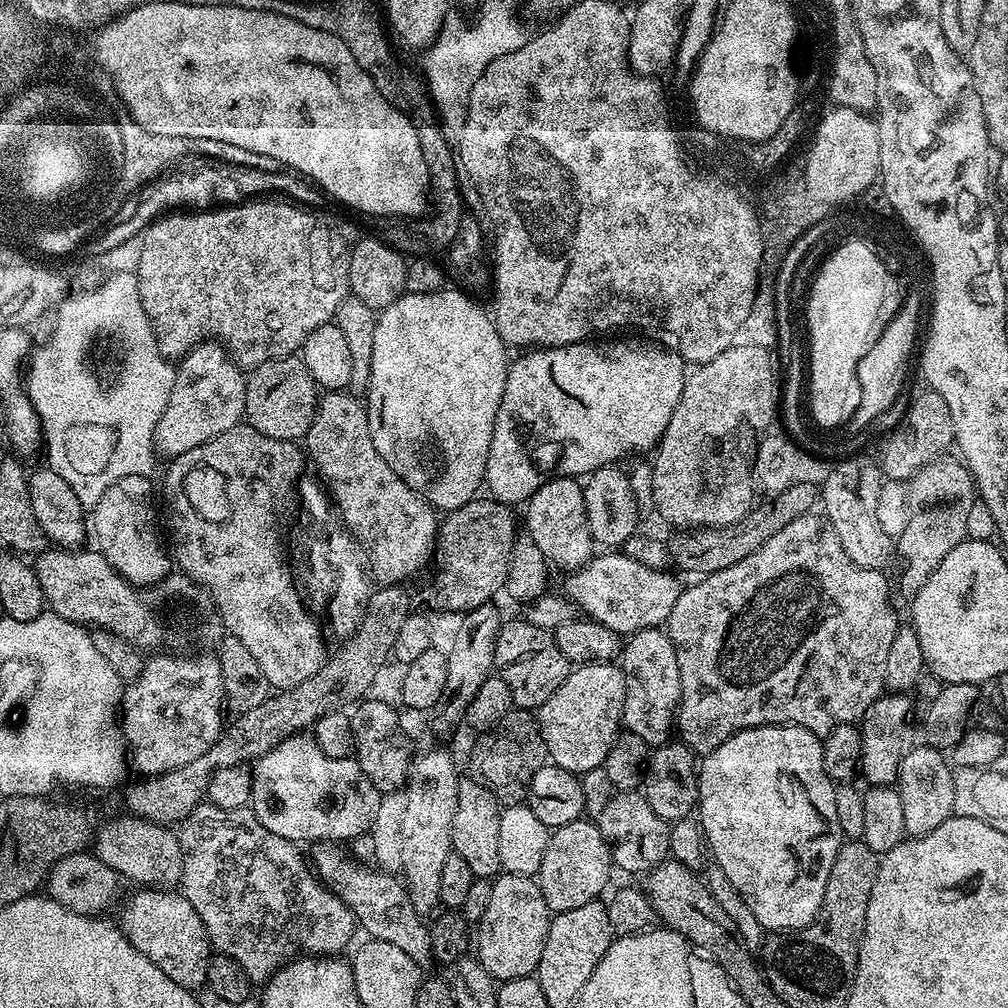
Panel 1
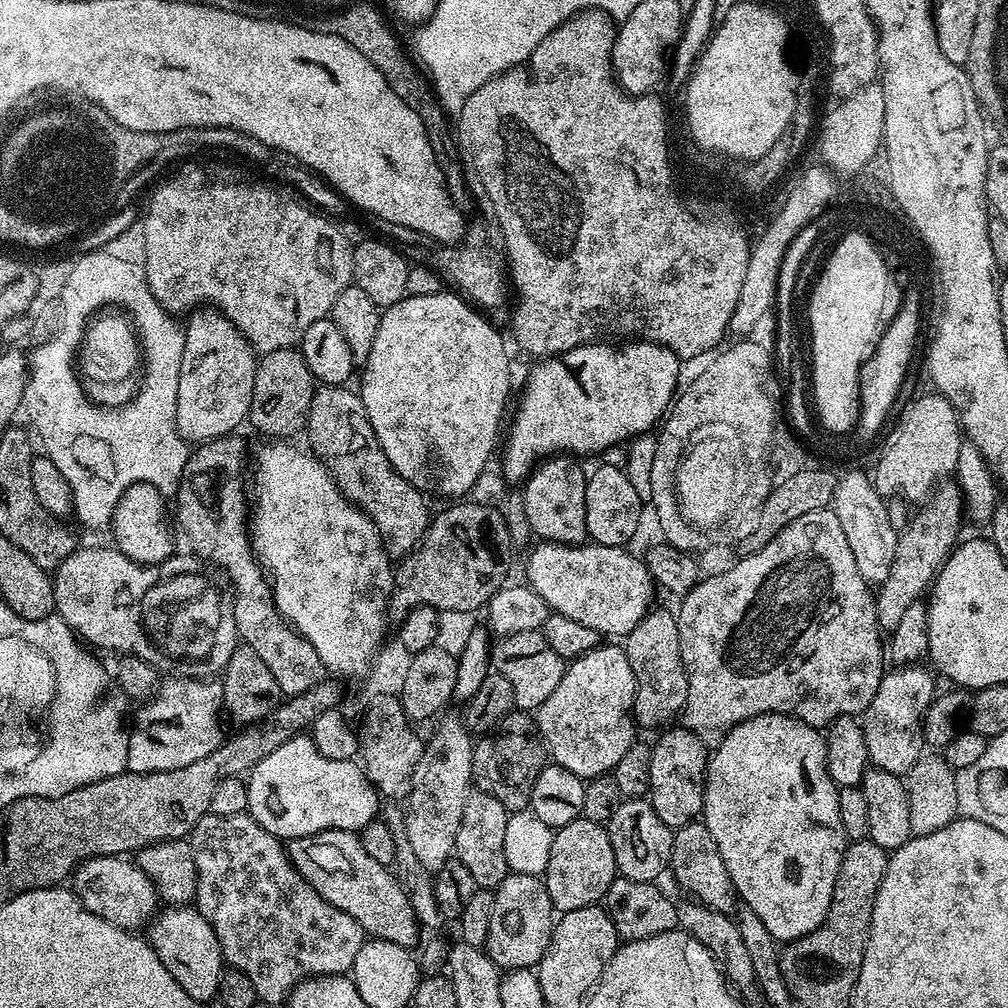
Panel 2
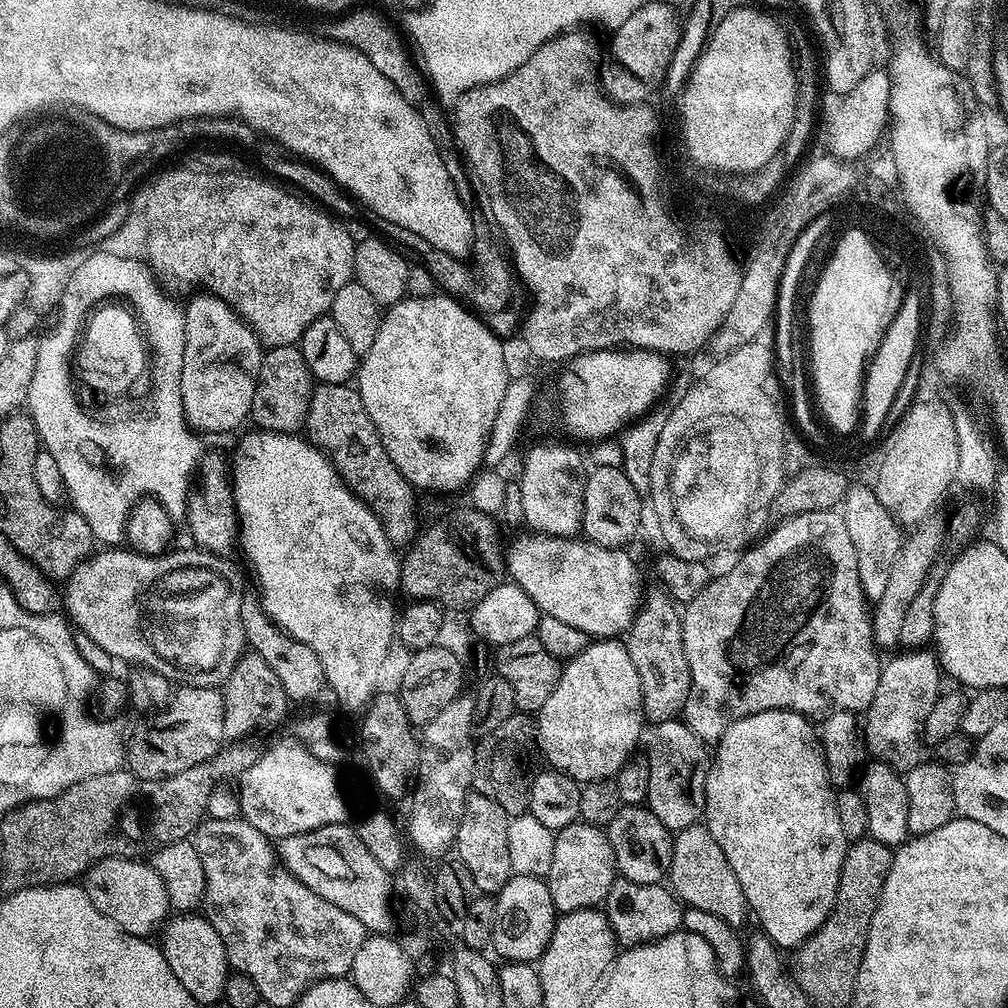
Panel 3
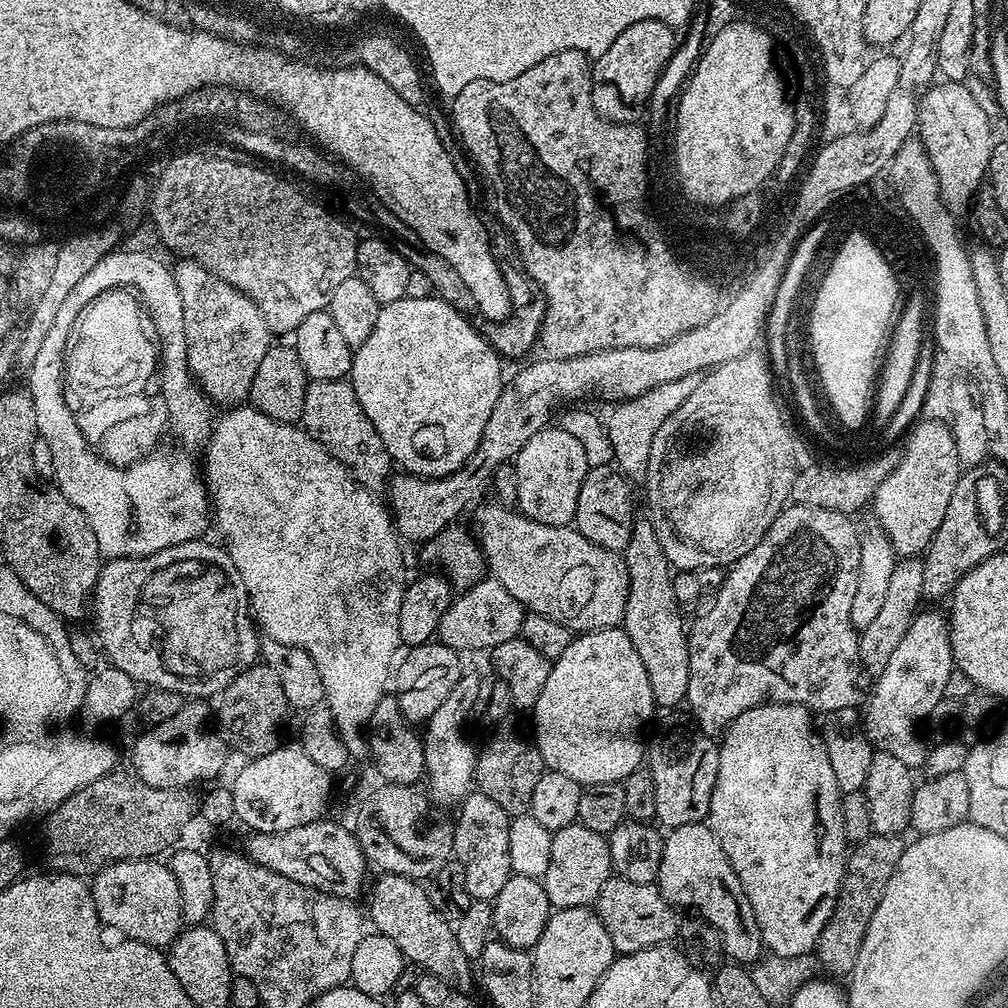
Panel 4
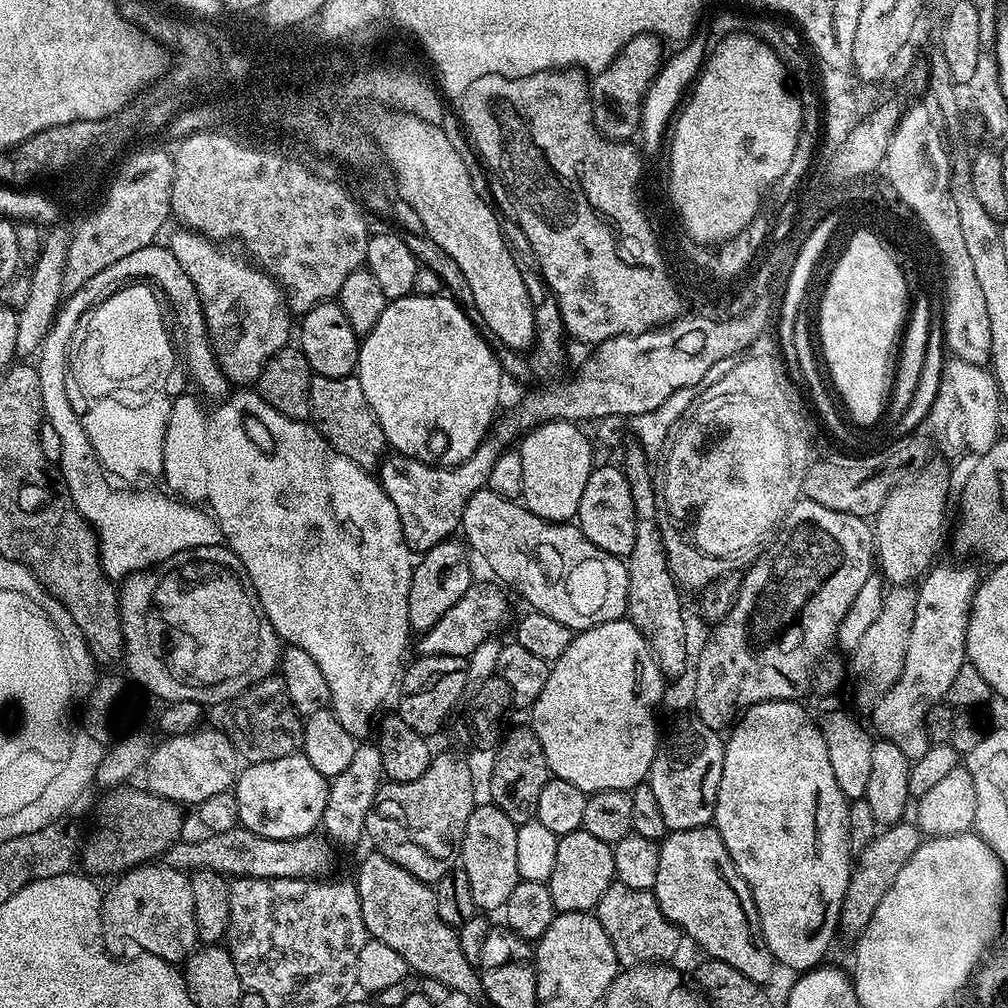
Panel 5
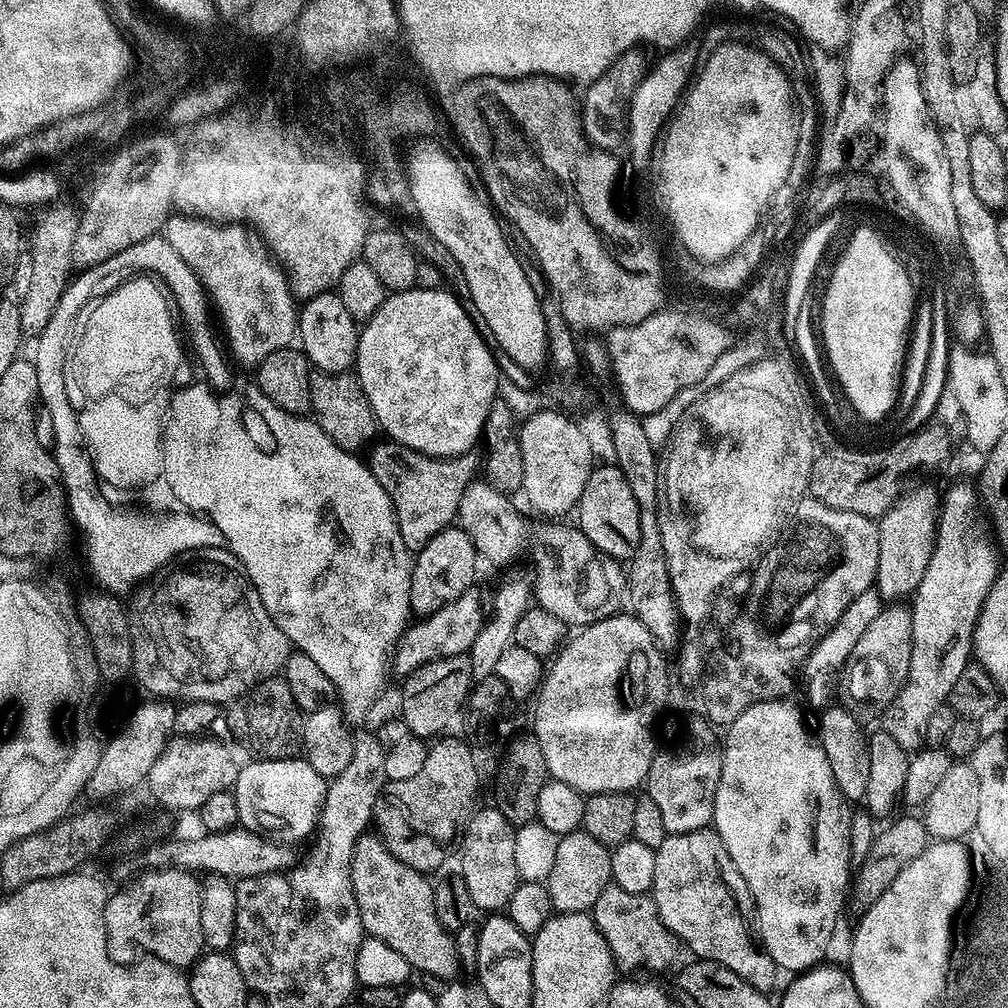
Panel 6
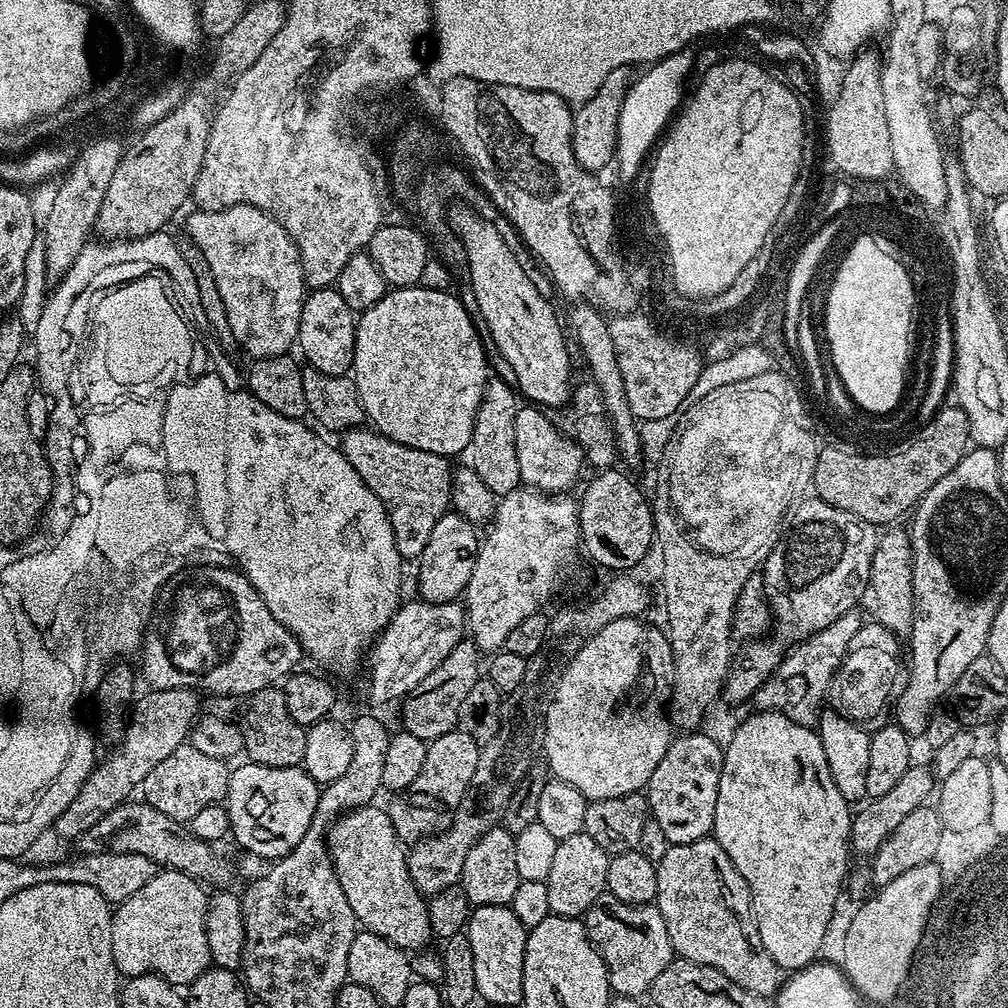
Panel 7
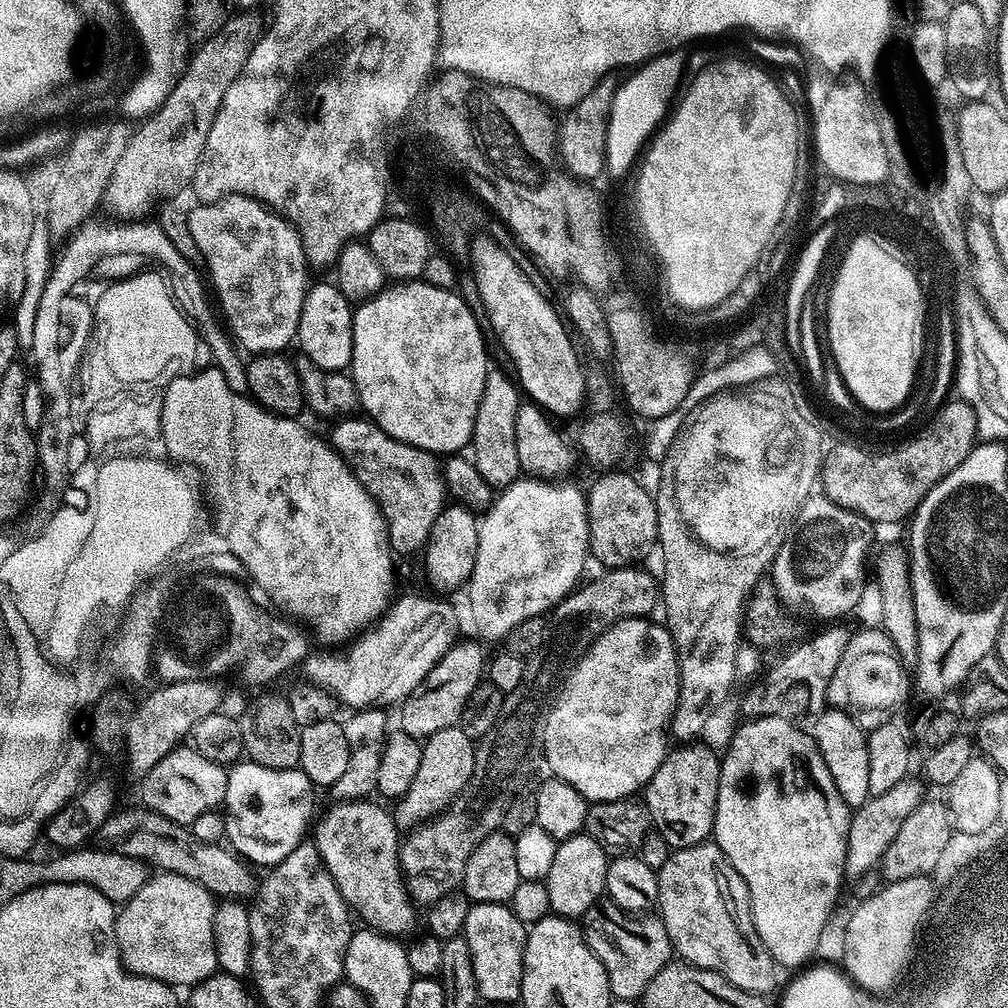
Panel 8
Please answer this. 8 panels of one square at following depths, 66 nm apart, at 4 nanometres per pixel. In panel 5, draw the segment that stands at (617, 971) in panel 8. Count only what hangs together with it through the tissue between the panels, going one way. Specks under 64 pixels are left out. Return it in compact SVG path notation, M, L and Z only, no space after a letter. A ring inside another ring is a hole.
M614 882L596 903L594 915L598 922L602 922L602 930L606 930L610 946L614 946L617 965L625 969L671 961L671 956L680 948L680 929L668 921L666 914L662 914L651 891L634 890L630 886Z

